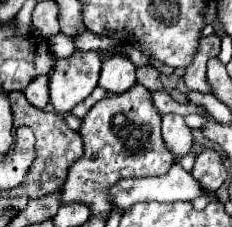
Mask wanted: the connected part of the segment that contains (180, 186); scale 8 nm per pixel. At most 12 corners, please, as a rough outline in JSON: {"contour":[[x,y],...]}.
{"contour":[[178,163],[164,177],[118,181],[120,211],[146,201],[216,199]]}

